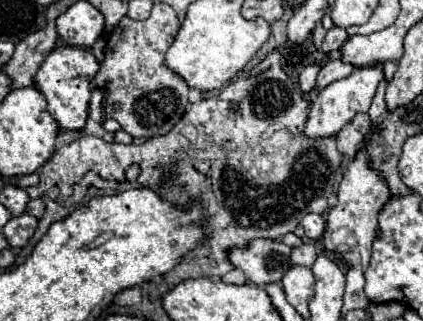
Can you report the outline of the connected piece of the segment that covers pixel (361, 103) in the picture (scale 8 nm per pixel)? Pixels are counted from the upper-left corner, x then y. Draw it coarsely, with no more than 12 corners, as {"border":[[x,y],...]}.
{"border":[[383,64],[355,68],[325,86],[305,136],[337,134],[367,112]]}

